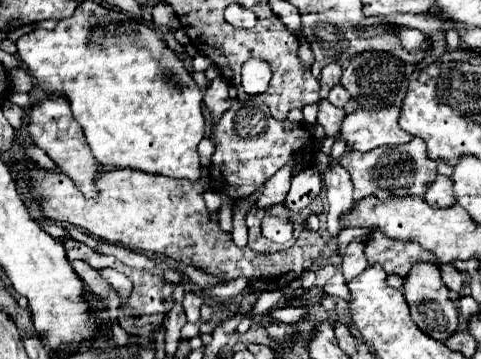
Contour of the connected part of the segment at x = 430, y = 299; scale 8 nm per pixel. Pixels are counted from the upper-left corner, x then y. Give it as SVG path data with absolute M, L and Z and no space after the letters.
M415 264L409 272L409 276L405 278L405 286L403 286L403 296L407 298L407 304L411 308L411 318L413 322L431 338L445 342L449 336L455 334L457 324L459 324L459 312L455 310L453 300L449 298L449 290L441 280L441 272L437 264Z

